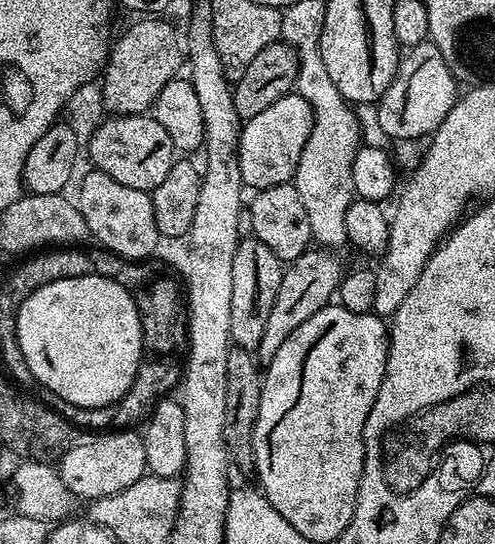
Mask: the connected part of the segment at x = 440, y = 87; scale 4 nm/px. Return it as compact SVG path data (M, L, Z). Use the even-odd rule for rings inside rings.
M427 42L405 49L392 78L392 86L388 86L377 103L384 134L388 134L394 142L433 136L444 118L448 118L452 106L460 99L460 87L454 81L454 75L455 69L444 62L444 54L440 54L435 44Z

